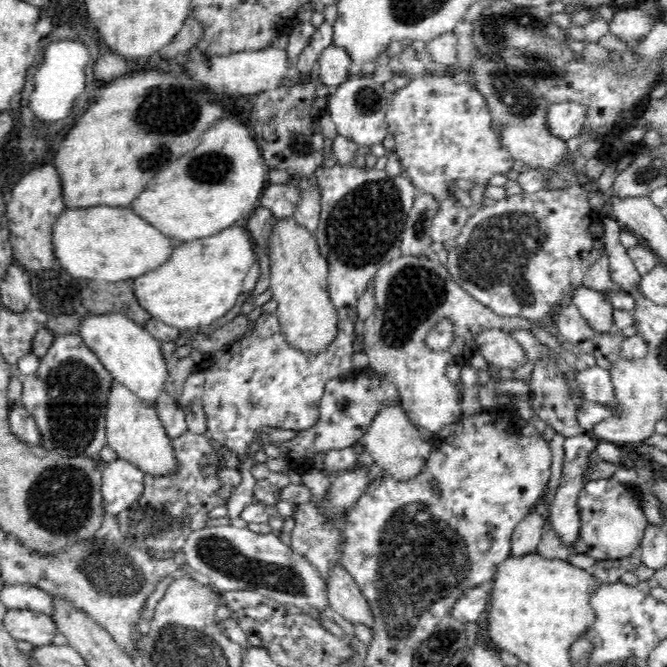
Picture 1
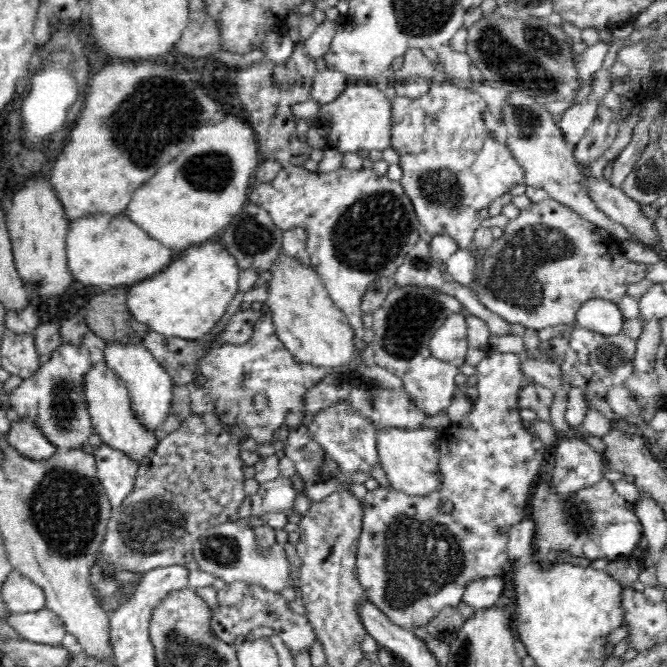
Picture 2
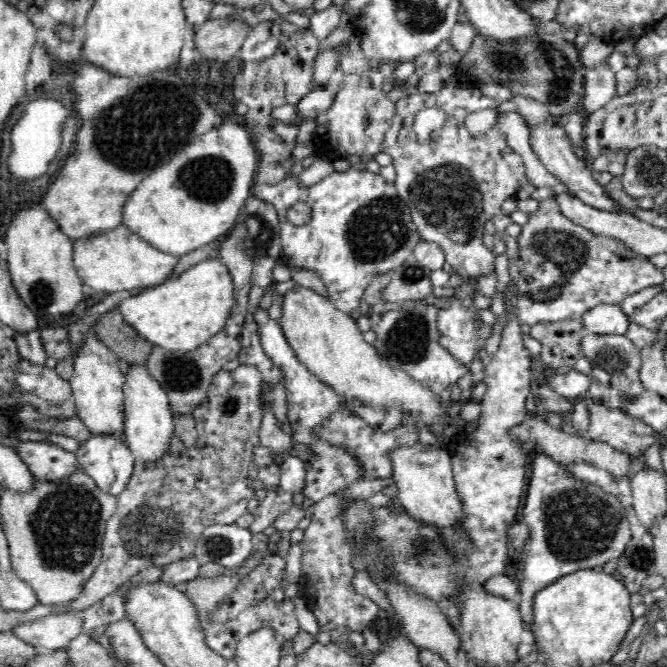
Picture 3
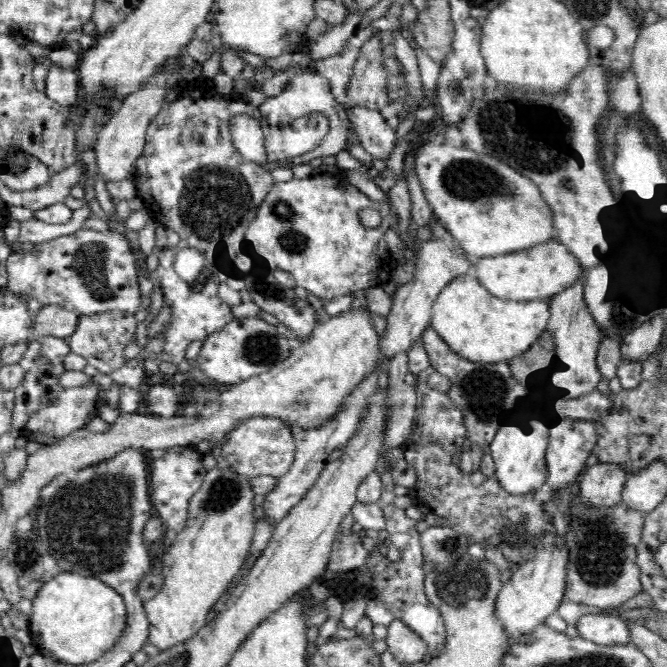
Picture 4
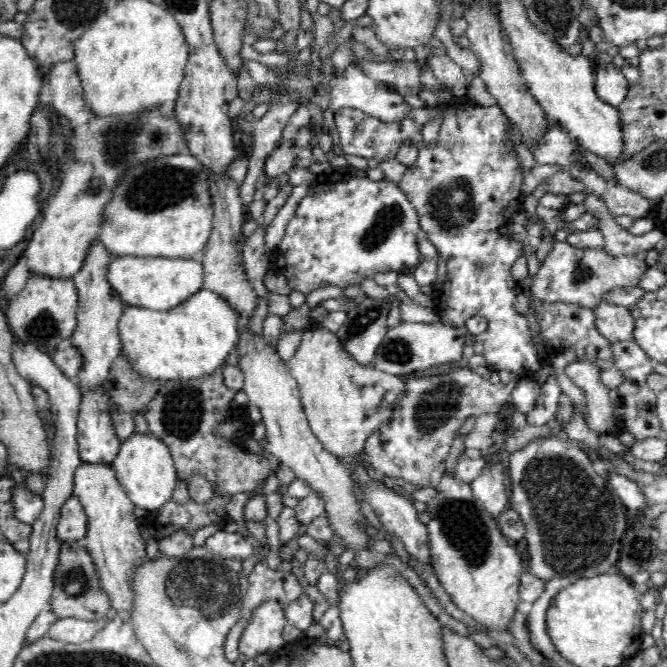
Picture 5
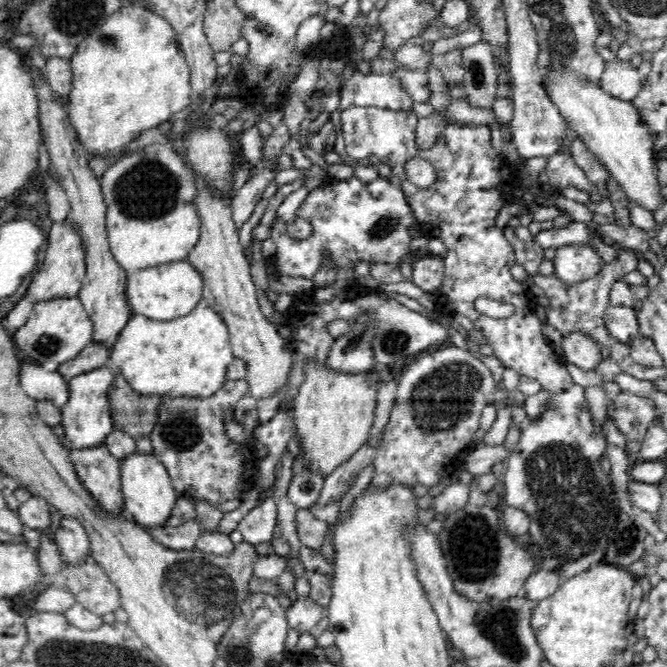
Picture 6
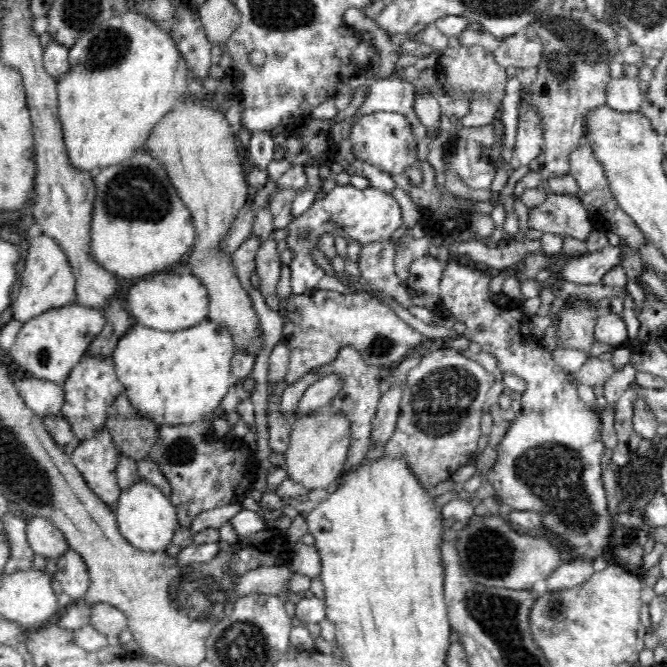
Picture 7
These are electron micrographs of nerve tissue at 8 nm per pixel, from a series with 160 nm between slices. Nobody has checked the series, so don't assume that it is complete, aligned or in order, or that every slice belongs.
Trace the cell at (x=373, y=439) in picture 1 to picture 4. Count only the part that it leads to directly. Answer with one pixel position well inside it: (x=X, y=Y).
(x=220, y=522)

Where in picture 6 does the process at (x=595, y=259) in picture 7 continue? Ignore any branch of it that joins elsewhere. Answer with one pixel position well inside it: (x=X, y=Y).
(x=572, y=264)

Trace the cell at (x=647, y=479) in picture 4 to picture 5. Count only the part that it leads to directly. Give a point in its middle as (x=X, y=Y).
(x=27, y=506)

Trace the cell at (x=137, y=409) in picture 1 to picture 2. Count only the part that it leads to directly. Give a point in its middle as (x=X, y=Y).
(x=108, y=396)

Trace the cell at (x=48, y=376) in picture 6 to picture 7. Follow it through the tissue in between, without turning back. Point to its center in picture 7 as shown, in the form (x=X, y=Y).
(x=45, y=396)

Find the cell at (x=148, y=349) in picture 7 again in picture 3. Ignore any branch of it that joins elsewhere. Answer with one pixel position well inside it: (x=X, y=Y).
(x=179, y=314)

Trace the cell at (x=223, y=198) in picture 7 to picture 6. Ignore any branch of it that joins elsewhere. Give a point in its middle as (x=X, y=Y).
(x=228, y=286)

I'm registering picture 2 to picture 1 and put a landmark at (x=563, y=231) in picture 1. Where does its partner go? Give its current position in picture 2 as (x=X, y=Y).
(x=568, y=242)

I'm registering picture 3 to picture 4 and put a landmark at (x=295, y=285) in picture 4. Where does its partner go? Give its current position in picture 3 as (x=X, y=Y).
(x=371, y=285)

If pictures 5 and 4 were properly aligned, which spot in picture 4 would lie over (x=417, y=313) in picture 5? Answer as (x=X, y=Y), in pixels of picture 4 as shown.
(x=249, y=313)

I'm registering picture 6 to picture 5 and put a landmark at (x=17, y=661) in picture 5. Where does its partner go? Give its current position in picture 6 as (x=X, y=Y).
(x=21, y=643)

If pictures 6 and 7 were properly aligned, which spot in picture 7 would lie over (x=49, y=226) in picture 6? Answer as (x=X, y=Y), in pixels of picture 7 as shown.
(x=36, y=221)

